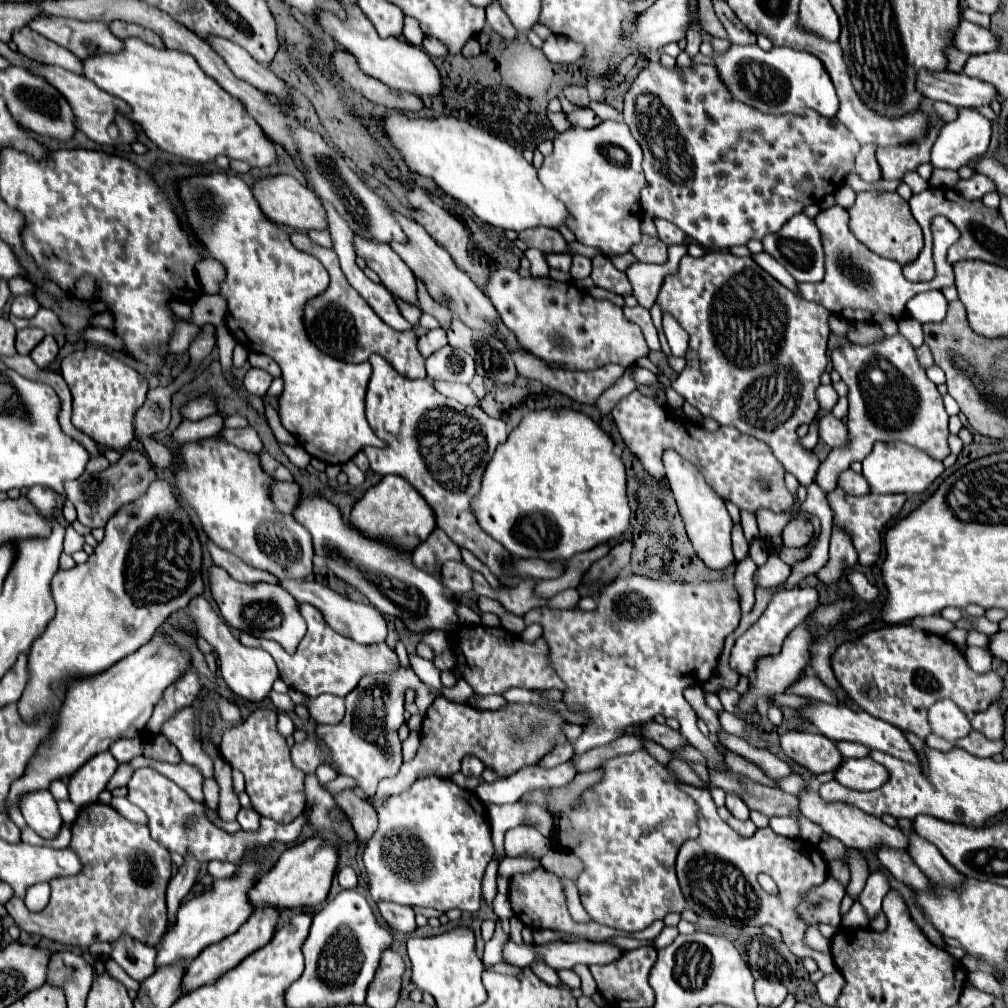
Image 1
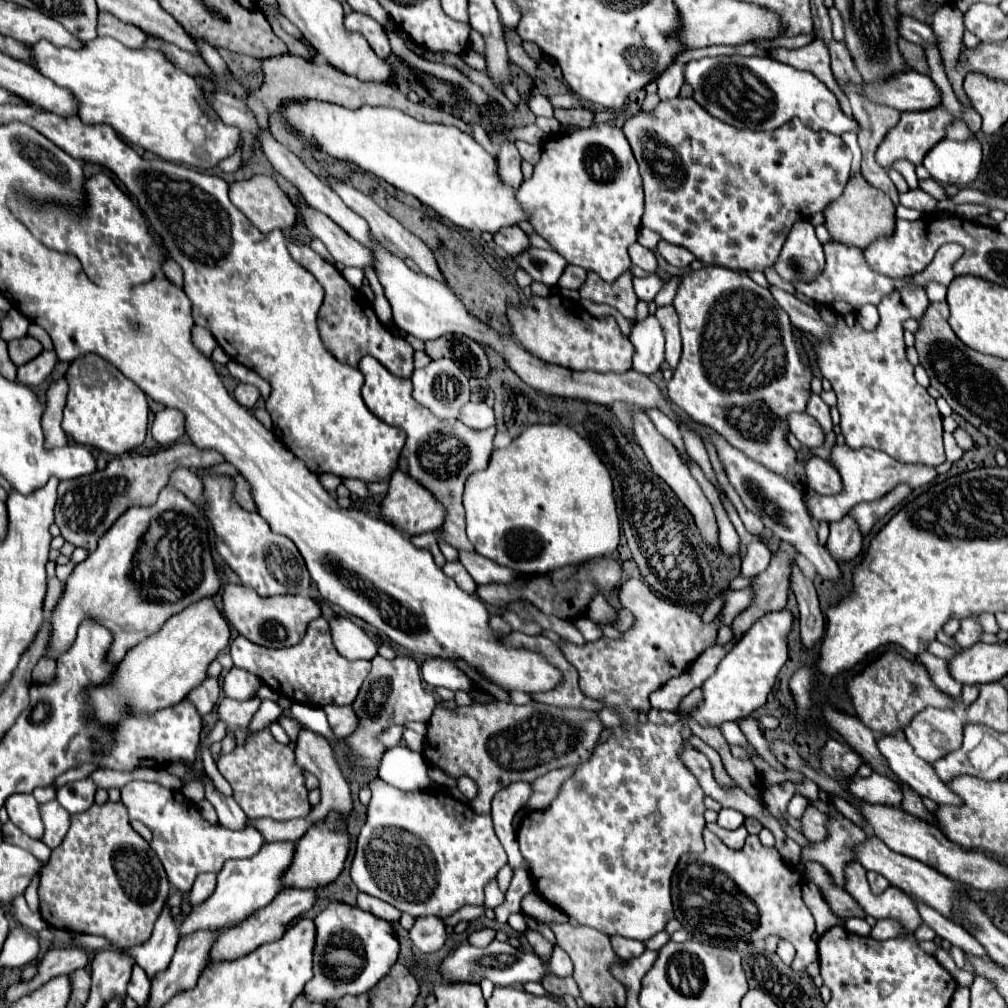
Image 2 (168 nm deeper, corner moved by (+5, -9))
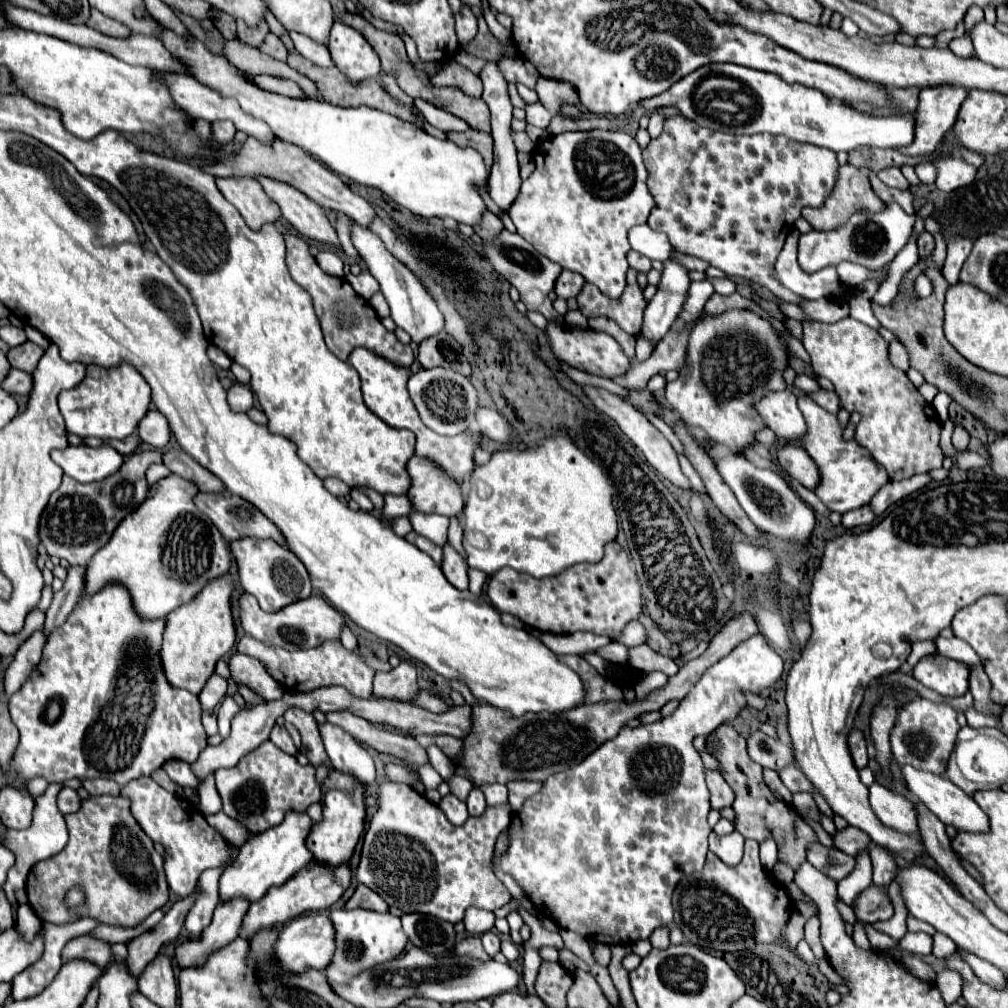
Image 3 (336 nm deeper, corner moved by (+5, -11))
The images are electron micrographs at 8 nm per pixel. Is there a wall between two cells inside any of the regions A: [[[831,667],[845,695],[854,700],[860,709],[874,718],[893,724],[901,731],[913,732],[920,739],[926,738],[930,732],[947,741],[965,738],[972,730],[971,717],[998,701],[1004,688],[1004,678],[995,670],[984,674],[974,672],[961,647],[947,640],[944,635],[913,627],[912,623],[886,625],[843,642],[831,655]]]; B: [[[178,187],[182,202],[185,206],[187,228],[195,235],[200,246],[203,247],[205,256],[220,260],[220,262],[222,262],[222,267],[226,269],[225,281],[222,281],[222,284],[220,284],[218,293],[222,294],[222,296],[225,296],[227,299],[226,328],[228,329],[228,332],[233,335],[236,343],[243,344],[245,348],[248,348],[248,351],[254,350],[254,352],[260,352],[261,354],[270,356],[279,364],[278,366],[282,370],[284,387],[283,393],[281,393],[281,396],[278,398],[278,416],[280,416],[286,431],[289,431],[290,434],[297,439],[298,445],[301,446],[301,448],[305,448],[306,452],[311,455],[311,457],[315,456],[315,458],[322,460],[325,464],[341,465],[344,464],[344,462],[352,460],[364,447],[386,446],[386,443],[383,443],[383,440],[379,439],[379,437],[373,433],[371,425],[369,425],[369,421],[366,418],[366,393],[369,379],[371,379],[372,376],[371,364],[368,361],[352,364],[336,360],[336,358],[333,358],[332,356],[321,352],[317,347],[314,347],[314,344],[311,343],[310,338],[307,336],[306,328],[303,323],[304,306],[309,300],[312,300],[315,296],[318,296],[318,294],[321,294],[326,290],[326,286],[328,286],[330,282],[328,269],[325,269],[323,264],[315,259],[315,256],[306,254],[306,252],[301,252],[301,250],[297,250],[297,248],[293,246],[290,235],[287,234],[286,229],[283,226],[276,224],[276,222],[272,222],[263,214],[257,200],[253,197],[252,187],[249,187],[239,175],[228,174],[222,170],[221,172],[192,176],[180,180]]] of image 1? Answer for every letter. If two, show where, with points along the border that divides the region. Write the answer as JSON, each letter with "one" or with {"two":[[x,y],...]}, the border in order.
{"A":{"two":[[970,718],[952,700],[947,698],[939,699],[927,713],[931,731]]},"B":"one"}

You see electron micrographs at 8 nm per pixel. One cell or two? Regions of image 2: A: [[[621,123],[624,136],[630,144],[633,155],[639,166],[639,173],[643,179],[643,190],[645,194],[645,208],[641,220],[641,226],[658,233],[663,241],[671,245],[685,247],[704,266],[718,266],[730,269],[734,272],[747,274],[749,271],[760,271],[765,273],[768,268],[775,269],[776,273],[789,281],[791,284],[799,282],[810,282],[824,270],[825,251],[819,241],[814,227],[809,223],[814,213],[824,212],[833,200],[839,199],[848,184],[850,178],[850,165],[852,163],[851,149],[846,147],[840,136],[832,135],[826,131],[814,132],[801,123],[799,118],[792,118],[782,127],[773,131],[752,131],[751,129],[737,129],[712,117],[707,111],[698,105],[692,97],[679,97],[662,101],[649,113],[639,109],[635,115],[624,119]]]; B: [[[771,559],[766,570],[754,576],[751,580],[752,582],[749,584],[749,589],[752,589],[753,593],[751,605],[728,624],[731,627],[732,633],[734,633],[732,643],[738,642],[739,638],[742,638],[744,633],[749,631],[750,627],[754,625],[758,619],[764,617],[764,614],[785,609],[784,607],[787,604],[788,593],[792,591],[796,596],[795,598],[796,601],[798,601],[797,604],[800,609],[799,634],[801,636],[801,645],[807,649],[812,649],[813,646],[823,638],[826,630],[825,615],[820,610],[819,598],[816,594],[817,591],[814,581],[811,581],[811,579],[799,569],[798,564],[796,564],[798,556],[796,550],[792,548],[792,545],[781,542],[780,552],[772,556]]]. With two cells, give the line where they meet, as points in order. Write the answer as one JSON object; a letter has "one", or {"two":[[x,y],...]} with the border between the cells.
{"A":{"two":[[808,220],[799,220],[789,230],[776,258],[774,268]]},"B":{"two":[[795,563],[789,568],[788,582],[790,590]]}}

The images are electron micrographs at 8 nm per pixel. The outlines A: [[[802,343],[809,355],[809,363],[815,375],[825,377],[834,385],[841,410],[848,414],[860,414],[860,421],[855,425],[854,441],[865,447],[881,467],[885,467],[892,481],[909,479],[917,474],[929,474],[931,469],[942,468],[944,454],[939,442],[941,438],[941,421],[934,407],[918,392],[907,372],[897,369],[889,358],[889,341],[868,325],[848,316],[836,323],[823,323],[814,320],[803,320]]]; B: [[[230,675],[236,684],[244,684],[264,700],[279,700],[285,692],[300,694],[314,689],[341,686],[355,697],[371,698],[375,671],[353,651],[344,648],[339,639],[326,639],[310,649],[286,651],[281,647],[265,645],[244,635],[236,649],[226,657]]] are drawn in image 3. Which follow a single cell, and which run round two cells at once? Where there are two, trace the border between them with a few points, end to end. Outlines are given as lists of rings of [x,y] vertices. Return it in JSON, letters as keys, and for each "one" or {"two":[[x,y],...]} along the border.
{"A":"one","B":{"two":[[234,650],[252,656],[279,684],[284,692]]}}

